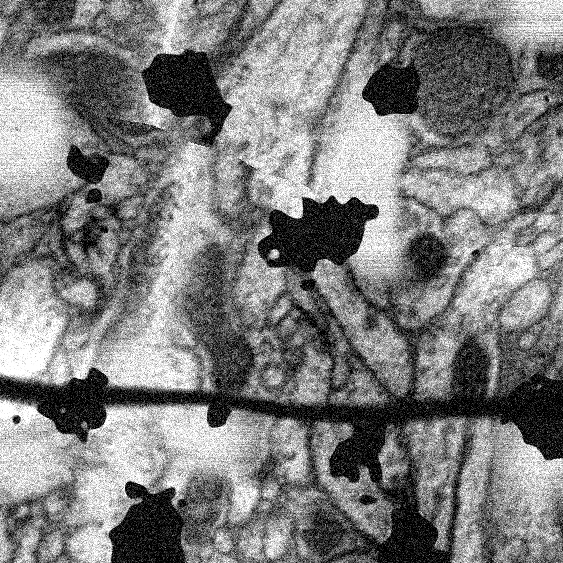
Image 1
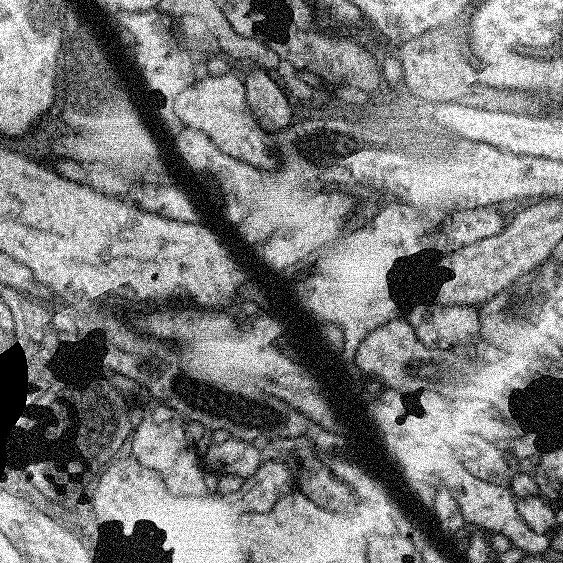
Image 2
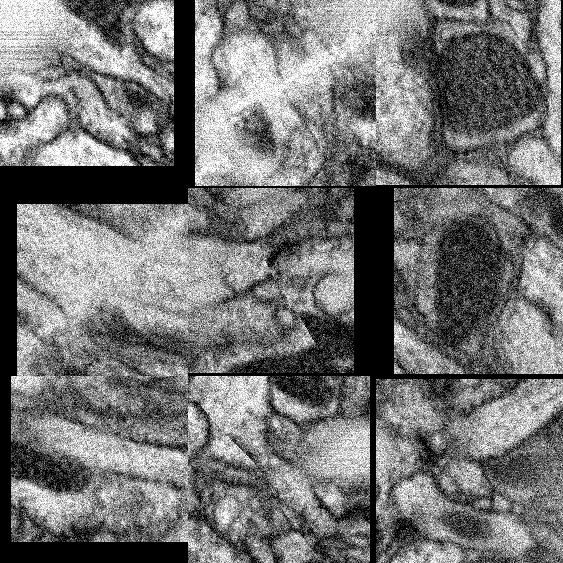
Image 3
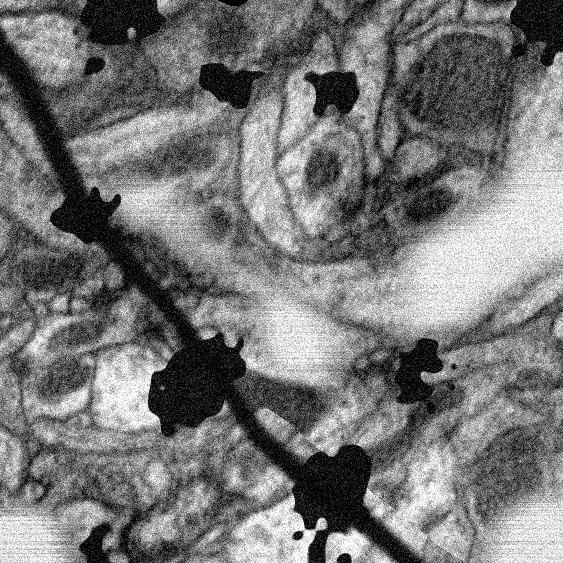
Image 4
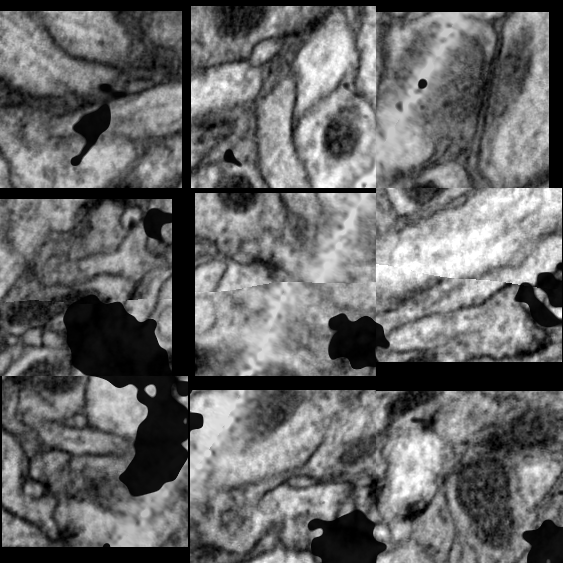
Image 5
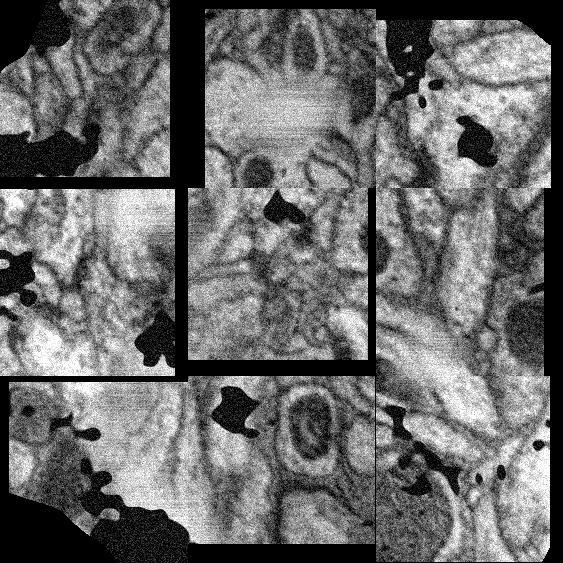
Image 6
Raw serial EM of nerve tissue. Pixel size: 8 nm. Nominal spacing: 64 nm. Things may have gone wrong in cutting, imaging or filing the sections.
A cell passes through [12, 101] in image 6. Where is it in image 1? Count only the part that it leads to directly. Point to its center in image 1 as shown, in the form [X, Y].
[25, 322]

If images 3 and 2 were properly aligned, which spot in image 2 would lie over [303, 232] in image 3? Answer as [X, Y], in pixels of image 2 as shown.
[307, 271]

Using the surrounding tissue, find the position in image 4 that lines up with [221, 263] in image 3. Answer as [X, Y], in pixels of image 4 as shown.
[343, 284]

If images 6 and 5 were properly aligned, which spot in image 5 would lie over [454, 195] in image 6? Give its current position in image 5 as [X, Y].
[137, 143]

